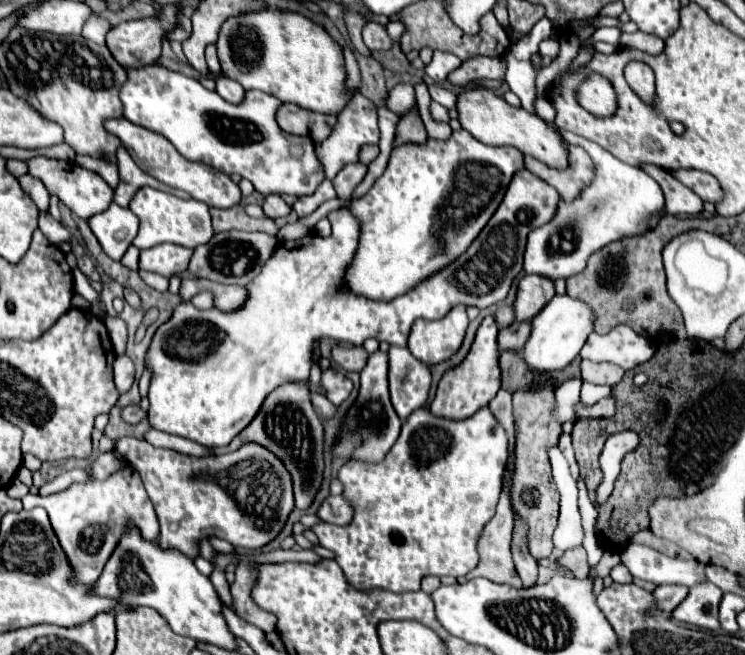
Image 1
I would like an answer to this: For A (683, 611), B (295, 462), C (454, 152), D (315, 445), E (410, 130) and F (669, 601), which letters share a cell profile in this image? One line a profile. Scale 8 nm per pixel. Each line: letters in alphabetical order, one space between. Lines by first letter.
A
B D
C
E
F

